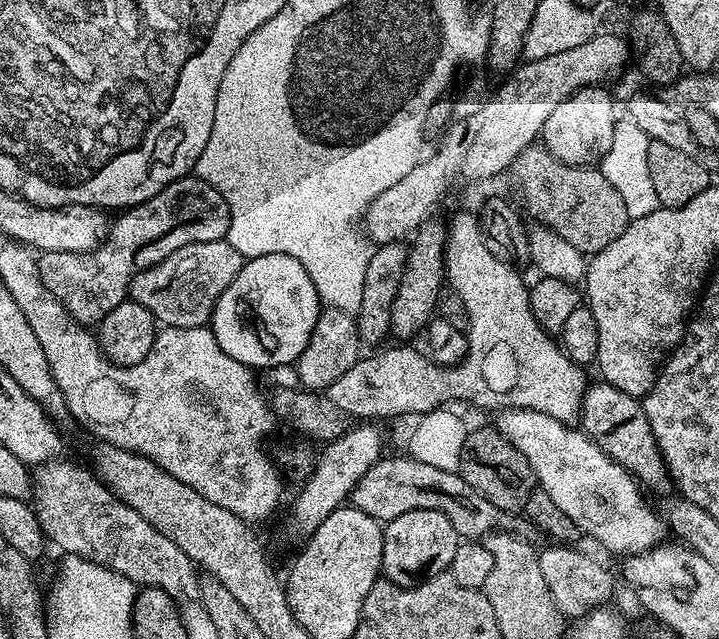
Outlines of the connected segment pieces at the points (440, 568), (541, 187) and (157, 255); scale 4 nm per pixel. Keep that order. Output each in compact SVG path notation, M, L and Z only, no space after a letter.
M410 510L410 514L402 514L402 518L387 521L383 530L380 563L383 579L403 588L413 588L429 573L437 576L449 571L454 562L454 550L458 550L462 543L462 538L454 530L450 518L446 518L446 514L438 514L438 510Z
M535 142L518 154L516 161L512 163L511 175L516 175L516 184L520 187L520 196L524 199L524 204L528 207L528 212L532 216L537 216L539 223L545 228L551 228L570 246L574 246L578 251L585 254L595 254L606 250L622 230L626 230L629 216L626 214L626 205L622 203L622 198L610 182L601 174L599 167L596 166L570 166L550 154L543 143Z
M189 174L170 182L170 186L158 190L154 198L146 198L146 202L136 204L133 208L125 208L117 216L120 217L117 220L115 217L111 221L108 238L99 248L89 252L41 252L36 261L40 281L77 324L99 325L100 319L110 314L114 306L129 299L128 287L132 284L133 276L162 262L162 258L166 258L182 246L190 246L194 242L214 242L225 239L230 226L230 210L222 194L218 194L214 186L210 186L195 174Z

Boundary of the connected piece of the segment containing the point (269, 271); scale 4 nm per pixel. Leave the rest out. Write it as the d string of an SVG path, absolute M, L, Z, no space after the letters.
M266 254L245 259L238 278L226 286L212 311L210 327L218 346L238 362L253 370L260 368L280 368L283 364L295 365L306 348L314 322L320 317L322 305L320 295L312 281L312 274L290 254Z

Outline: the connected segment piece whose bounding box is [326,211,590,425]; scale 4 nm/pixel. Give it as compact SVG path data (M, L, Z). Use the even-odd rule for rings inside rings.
M473 211L473 212L460 212L457 214L456 217L453 218L452 224L449 223L447 225L447 229L448 229L448 241L446 242L446 246L444 247L444 270L446 273L446 280L447 280L447 283L449 285L451 285L451 287L456 291L456 293L458 293L458 295L460 295L460 297L462 298L462 302L464 303L464 312L466 313L466 316L469 316L469 318L472 319L472 321L470 321L468 324L468 328L466 327L466 335L468 337L468 352L466 353L466 355L464 355L464 358L462 360L459 360L454 366L450 366L449 368L444 368L440 364L435 364L435 362L428 359L427 355L425 355L425 353L423 351L415 352L415 350L412 348L388 348L388 347L385 347L383 350L380 350L380 351L385 350L385 352L380 352L377 354L377 356L365 355L363 358L361 358L357 362L357 364L355 364L354 366L350 366L350 370L346 370L346 374L342 374L342 378L338 378L338 382L334 382L326 390L326 395L327 395L328 401L331 402L332 407L336 408L340 412L343 412L345 417L353 418L352 416L357 416L355 419L360 422L375 421L377 419L375 416L404 416L404 415L412 416L415 414L415 412L418 412L417 414L425 414L425 413L434 411L436 408L443 408L445 406L451 405L452 404L452 403L450 403L451 400L469 400L470 403L477 404L477 406L480 408L492 408L491 410L503 410L505 408L529 408L530 410L538 410L542 414L550 414L550 418L554 418L555 420L560 420L561 422L563 422L563 424L571 425L573 423L573 421L575 421L577 419L577 417L579 417L579 415L580 415L580 407L582 406L582 402L584 401L584 392L590 386L590 380L587 380L587 378L584 377L585 369L583 367L581 367L581 365L574 363L574 361L572 361L572 359L568 355L566 355L563 347L561 347L561 345L559 343L557 343L557 341L555 339L553 339L553 337L551 335L549 335L549 333L545 332L544 327L541 326L541 324L539 324L537 322L537 320L534 318L534 314L532 313L532 308L528 304L528 294L530 291L529 285L527 283L524 285L523 278L520 277L518 273L516 273L519 271L517 271L517 269L515 267L513 267L513 265L507 264L506 262L502 262L498 258L494 258L494 254L490 254L490 246L486 246L486 238L484 237L484 232L482 229L480 229L479 215L477 215L477 213L475 211Z

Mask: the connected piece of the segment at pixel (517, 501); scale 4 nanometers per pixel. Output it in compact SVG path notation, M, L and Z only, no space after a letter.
M492 426L472 428L467 433L460 452L458 471L463 480L470 482L470 486L482 494L482 498L490 498L490 502L494 502L494 506L503 512L519 513L530 498L532 489L537 487L530 462L526 462L524 455Z

